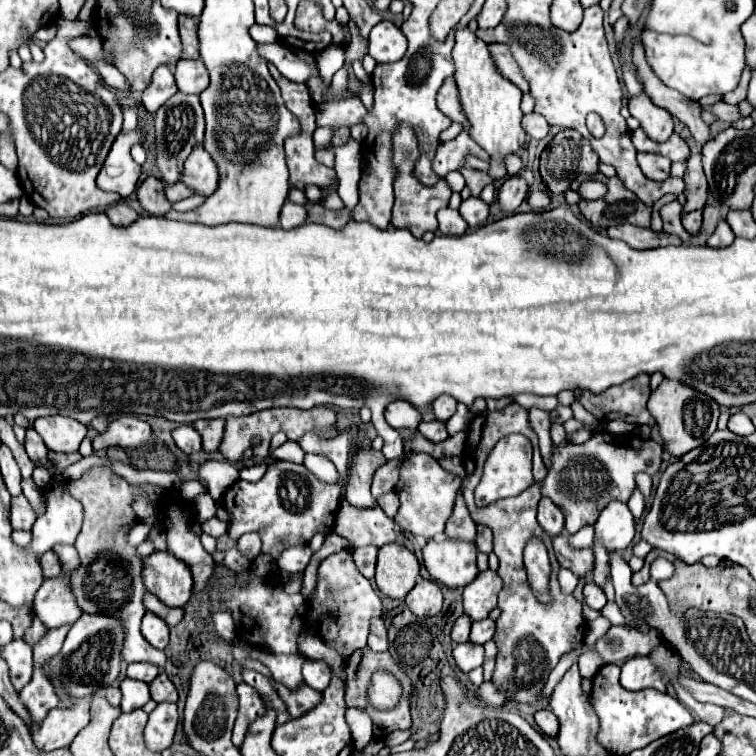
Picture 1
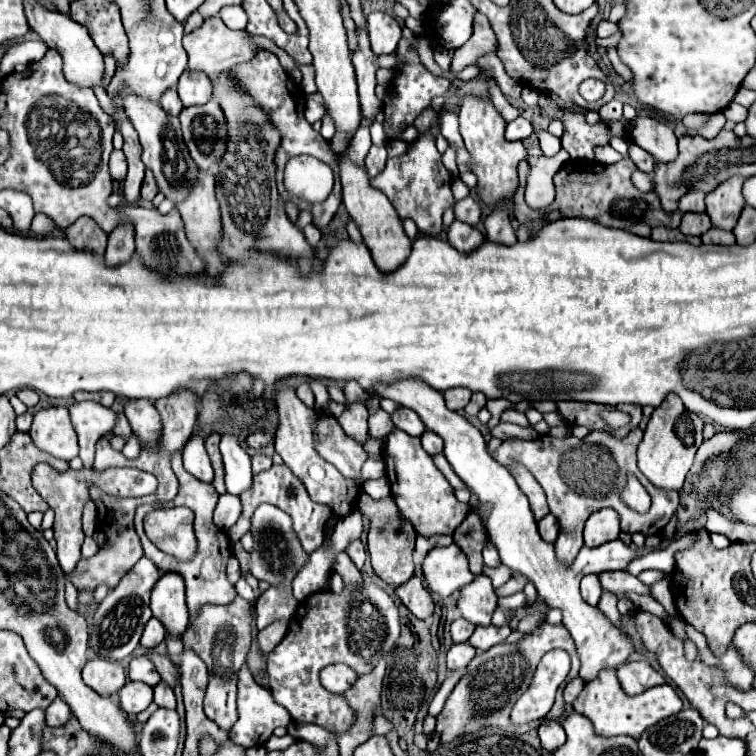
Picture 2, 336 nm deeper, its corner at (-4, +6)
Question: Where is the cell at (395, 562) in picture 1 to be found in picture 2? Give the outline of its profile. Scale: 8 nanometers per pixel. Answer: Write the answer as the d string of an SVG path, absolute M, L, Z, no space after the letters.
M362 493L360 499L358 499L358 509L370 519L368 551L370 551L374 573L384 583L388 583L392 587L398 587L398 585L406 583L414 575L414 561L412 561L414 539L416 539L414 527L410 523L402 521L402 517L398 513L398 507L396 507L396 503L394 503L392 497L382 499L382 501L374 501L366 493Z

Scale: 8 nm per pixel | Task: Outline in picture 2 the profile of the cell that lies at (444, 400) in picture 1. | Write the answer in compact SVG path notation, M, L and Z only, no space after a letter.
M464 387L446 389L446 391L444 391L446 407L448 407L450 411L462 411L462 409L468 405L470 395L472 395L472 391L468 391L468 389L464 389Z

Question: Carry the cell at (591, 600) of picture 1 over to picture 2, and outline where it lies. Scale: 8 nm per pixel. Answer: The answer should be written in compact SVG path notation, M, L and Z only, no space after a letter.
M586 575L582 579L582 597L588 601L588 605L596 607L598 601L600 601L600 595L602 595L602 587L600 587L600 581L598 581L598 575Z

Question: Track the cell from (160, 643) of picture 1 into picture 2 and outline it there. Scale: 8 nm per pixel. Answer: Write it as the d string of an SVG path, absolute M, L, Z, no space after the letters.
M152 617L152 619L146 623L146 627L144 627L140 645L146 647L146 649L154 649L156 645L160 645L160 643L164 641L164 637L166 637L166 629L164 629L164 625Z

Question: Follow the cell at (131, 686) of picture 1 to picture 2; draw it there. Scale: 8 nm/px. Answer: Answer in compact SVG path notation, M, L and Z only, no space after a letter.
M128 681L118 693L118 701L128 715L138 715L152 703L152 687L138 681Z

